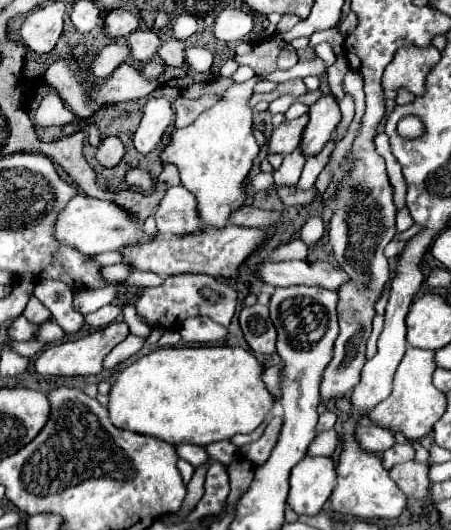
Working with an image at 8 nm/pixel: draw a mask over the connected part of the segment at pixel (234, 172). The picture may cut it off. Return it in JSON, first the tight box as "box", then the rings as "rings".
{"box":[159,76,263,228],"rings":[[[253,76],[243,84],[231,86],[219,104],[205,110],[191,126],[175,130],[169,144],[163,146],[159,158],[163,166],[173,164],[179,170],[181,186],[187,188],[197,200],[197,214],[203,224],[223,228],[227,226],[229,212],[245,202],[243,180],[247,178],[259,146],[253,136],[253,110],[247,108],[249,92],[263,76]]]}

